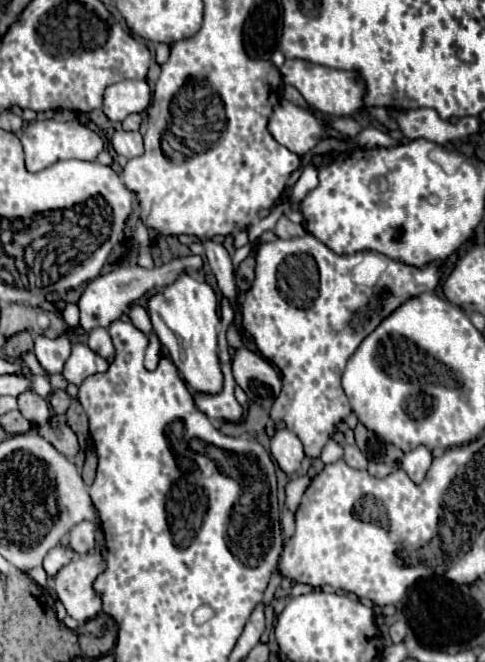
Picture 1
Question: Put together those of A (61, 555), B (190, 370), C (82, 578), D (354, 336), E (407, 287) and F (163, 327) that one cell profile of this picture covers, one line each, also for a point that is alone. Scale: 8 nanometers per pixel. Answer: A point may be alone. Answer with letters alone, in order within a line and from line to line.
A
B F
C
D E

